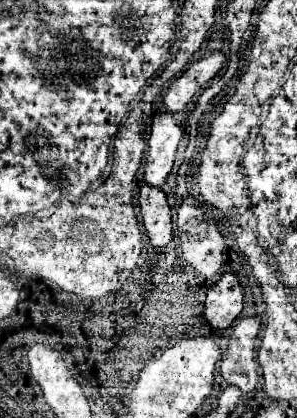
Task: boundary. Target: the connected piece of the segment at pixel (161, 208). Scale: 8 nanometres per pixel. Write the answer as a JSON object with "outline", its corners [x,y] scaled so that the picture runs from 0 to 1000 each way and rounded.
{"outline":[[[481,445],[468,459],[468,498],[502,579],[529,593],[562,589],[576,574],[576,507],[556,464],[535,450]]]}

